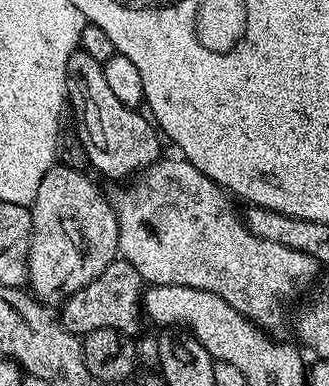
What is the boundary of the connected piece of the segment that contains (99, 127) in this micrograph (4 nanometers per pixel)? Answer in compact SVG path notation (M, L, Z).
M82 51L71 54L67 64L67 96L70 108L75 108L79 141L96 174L104 173L115 181L122 177L131 179L160 160L161 137L156 126L146 116L143 118L139 109L125 107L125 103L113 96L113 91L105 83L102 64L93 59L93 55Z

